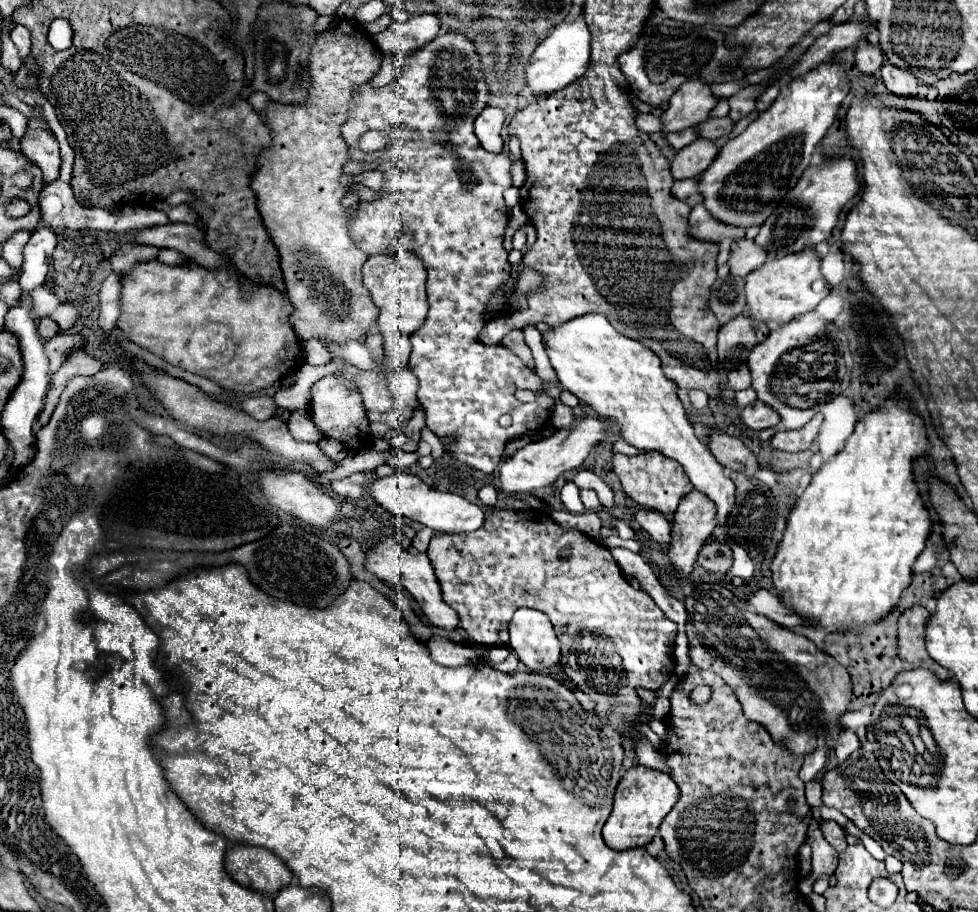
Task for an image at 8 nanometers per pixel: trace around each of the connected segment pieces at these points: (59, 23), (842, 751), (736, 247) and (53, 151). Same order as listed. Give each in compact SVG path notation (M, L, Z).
M56 18L50 24L50 32L48 32L48 42L52 42L52 48L66 50L72 46L72 40L74 40L74 30L70 22L66 18Z
M842 730L842 732L838 732L836 744L834 744L838 762L844 762L844 760L846 760L854 750L858 750L858 748L860 748L860 740L858 740L858 736L856 736L852 730Z
M736 240L732 242L732 256L730 256L730 272L732 276L746 278L754 268L766 262L768 252L760 248L754 240Z
M30 120L28 134L20 140L20 146L22 154L42 168L44 182L50 184L60 170L60 148L56 138L42 128L44 124L46 120Z

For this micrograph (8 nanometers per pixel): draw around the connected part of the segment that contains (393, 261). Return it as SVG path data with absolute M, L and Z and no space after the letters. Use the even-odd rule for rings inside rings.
M414 254L402 256L372 256L366 260L364 268L364 286L368 288L374 304L380 308L380 316L376 326L383 336L383 340L392 338L394 334L410 337L412 332L424 324L428 314L428 300L426 300L426 270L422 262Z

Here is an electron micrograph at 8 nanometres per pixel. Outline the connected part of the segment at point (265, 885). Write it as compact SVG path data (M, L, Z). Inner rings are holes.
M236 844L224 860L224 868L232 880L244 888L252 888L264 894L278 894L282 888L292 884L294 874L288 866L272 852L260 846Z

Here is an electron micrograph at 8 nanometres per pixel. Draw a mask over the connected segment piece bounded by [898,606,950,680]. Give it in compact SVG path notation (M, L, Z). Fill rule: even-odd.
M914 606L906 610L898 620L898 656L900 660L912 668L928 668L940 680L950 680L950 672L936 664L924 646L924 624L928 620L928 610L922 606Z

